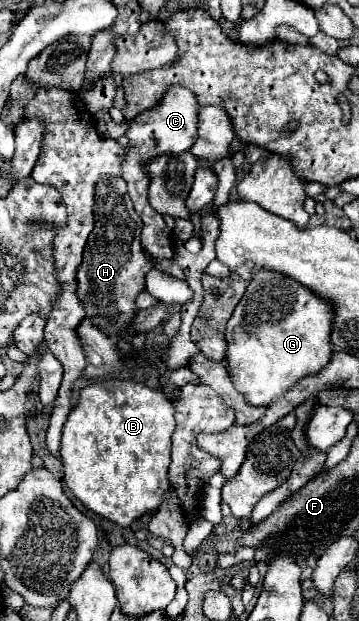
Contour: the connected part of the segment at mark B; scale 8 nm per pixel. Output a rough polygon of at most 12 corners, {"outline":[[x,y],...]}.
{"outline":[[90,384],[62,428],[64,482],[130,526],[170,488],[174,406]]}

